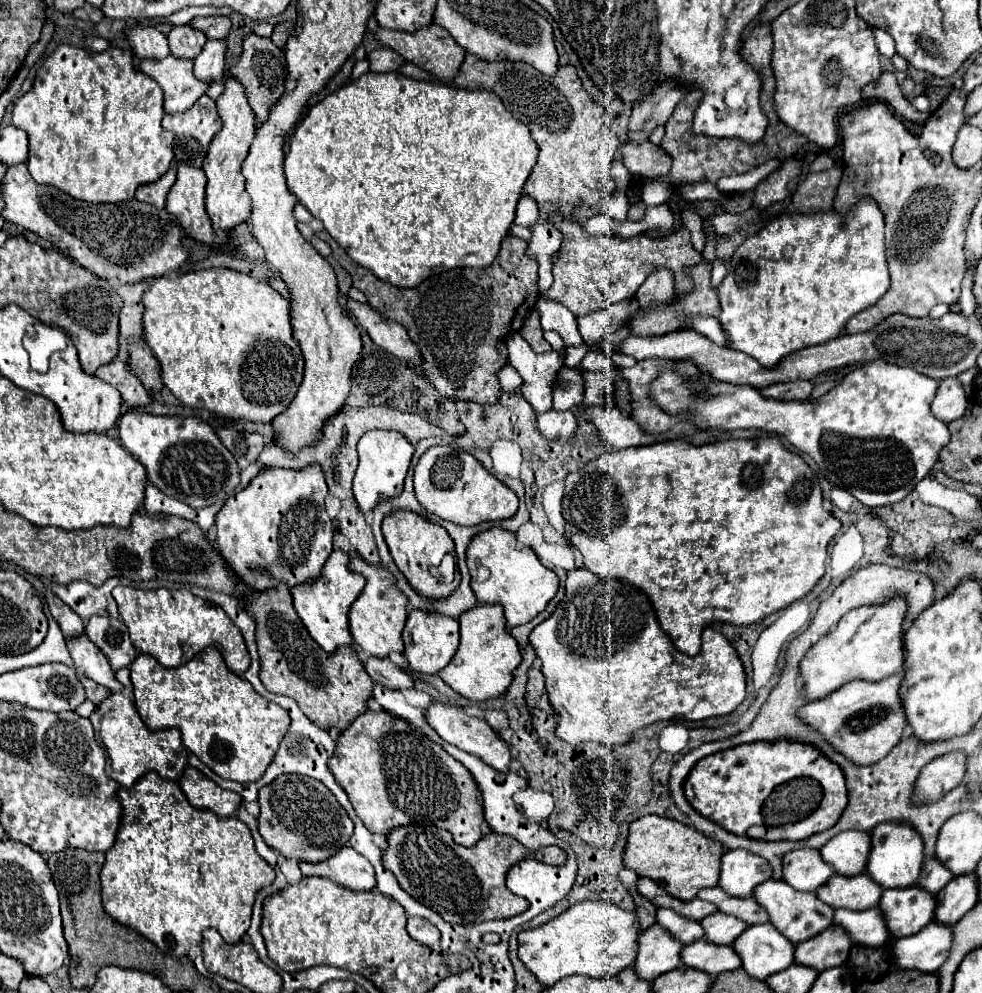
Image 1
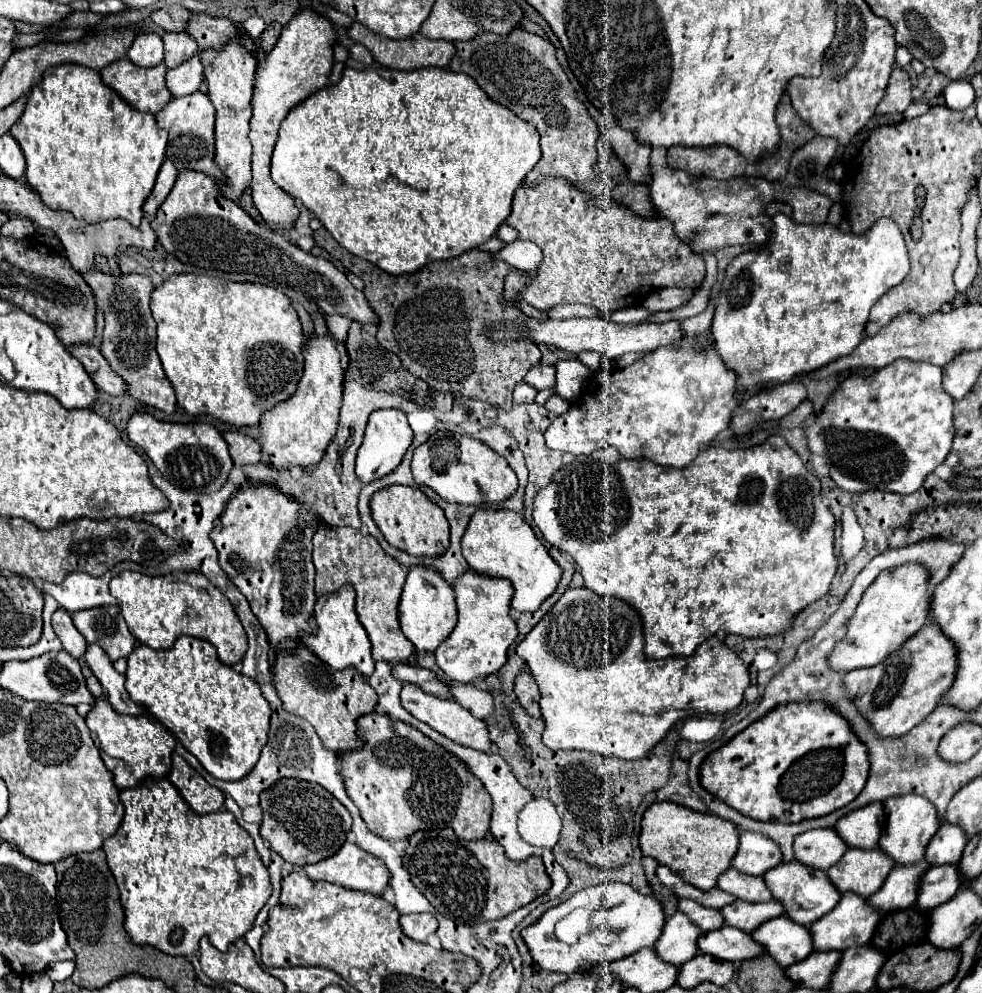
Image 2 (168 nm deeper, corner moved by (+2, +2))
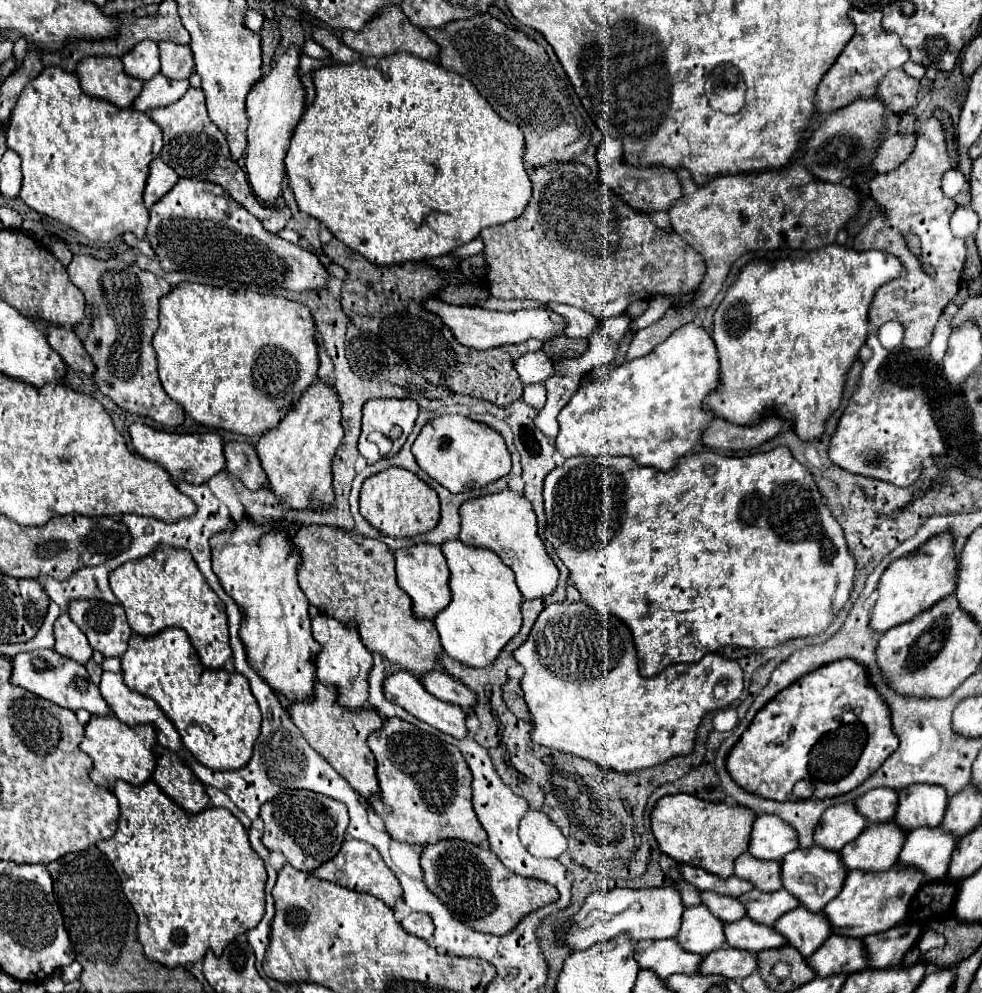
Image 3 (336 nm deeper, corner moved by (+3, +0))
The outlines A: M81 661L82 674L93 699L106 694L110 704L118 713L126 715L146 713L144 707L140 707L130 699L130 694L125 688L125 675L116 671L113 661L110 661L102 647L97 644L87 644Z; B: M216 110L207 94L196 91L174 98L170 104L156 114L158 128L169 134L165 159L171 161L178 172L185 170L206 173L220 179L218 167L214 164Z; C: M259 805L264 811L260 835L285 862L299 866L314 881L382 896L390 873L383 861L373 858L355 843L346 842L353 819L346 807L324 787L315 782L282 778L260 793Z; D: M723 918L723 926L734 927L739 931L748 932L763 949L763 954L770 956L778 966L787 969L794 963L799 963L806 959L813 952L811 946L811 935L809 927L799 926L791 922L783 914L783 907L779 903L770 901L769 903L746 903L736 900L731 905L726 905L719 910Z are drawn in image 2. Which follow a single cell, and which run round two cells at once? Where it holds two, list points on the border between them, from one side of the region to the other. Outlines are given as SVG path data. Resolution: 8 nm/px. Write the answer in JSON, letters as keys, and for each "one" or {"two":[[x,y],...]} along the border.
{"A":{"two":[[82,665],[84,664],[91,671],[105,693]]},"B":"one","C":{"two":[[345,841],[333,854],[316,862],[306,864],[302,869]]},"D":{"two":[[783,914],[762,922],[750,933]]}}

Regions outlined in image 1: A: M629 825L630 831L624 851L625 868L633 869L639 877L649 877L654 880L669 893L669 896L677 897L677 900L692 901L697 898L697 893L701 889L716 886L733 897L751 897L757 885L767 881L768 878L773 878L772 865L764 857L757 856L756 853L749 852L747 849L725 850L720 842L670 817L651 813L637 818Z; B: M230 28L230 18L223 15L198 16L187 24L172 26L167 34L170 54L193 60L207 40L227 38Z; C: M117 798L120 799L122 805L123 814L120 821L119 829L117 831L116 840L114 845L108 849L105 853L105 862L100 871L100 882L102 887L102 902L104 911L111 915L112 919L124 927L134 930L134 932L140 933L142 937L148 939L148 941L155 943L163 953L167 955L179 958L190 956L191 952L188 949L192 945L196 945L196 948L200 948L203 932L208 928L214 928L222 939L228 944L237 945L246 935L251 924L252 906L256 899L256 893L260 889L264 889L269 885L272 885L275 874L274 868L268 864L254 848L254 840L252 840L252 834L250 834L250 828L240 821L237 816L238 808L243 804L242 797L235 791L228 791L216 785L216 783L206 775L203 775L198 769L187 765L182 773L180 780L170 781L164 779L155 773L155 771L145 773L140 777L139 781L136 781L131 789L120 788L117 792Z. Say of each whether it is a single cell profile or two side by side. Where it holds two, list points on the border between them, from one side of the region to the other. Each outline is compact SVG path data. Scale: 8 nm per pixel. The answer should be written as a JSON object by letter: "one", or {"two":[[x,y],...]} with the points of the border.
{"A":{"two":[[725,850],[720,857],[718,885]]},"B":{"two":[[186,24],[201,30],[207,39]]},"C":{"two":[[177,781],[183,795],[197,808],[210,810],[218,816],[236,816]]}}

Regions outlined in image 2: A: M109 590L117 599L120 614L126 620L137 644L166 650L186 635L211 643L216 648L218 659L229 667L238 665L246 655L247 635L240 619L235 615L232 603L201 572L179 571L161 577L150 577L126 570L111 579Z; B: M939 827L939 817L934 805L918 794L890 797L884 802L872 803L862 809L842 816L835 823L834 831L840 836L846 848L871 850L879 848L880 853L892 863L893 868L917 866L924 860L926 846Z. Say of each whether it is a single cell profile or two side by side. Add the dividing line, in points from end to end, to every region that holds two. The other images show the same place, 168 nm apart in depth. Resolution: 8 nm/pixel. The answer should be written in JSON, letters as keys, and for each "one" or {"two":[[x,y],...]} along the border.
{"A":"one","B":{"two":[[883,802],[883,819],[881,831],[878,835],[877,847]]}}

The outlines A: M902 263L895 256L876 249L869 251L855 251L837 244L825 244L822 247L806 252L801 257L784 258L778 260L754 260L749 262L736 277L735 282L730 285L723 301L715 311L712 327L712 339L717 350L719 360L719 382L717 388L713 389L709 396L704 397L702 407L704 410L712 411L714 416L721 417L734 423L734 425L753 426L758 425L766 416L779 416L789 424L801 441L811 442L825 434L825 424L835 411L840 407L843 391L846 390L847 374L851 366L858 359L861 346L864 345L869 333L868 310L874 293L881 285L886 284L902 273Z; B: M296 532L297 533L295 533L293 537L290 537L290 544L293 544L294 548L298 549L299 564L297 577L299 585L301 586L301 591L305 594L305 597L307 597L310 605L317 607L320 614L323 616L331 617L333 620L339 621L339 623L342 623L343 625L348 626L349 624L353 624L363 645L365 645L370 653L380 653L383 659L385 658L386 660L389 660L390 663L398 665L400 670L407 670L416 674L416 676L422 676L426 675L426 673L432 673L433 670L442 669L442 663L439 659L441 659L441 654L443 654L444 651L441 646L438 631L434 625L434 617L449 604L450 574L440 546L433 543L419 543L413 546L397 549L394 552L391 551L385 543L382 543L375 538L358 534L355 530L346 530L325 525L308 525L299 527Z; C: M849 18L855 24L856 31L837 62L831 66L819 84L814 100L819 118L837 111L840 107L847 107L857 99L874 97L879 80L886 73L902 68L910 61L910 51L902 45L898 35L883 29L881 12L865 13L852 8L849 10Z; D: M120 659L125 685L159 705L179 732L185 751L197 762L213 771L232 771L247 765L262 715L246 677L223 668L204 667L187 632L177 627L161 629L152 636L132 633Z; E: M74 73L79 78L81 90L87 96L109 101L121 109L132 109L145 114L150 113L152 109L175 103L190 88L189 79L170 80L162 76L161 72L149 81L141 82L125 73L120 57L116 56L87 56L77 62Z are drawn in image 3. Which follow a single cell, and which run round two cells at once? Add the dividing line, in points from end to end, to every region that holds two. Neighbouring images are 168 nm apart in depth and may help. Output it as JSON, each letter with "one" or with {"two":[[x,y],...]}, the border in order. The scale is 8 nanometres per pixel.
{"A":"one","B":{"two":[[394,552],[398,586],[412,601],[412,610],[417,616],[433,620]]},"C":"one","D":"one","E":{"two":[[143,82],[137,96],[132,101],[131,108]]}}

